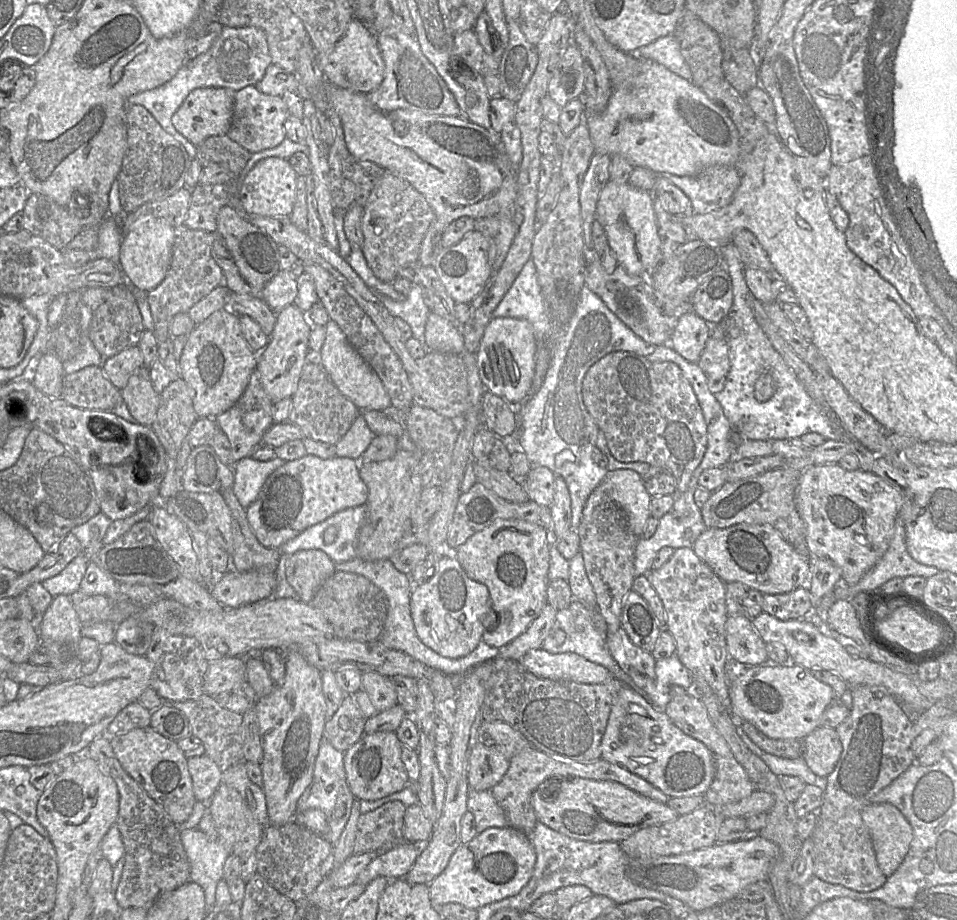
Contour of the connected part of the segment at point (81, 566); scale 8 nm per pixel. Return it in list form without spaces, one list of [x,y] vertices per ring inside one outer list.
[[[84,550],[74,558],[58,575],[42,582],[43,587],[53,596],[71,596],[80,589],[80,583],[87,570],[89,559]]]

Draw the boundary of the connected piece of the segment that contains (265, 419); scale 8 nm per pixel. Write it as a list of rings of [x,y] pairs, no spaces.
[[[255,369],[241,397],[228,410],[215,418],[218,428],[225,433],[230,442],[232,465],[242,458],[252,456],[256,447],[262,443],[264,433],[274,424],[272,404],[273,402],[264,391],[259,374]]]

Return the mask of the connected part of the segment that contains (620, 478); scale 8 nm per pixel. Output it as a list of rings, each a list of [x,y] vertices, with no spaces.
[[[630,469],[607,471],[600,484],[604,484],[604,489],[625,513],[629,529],[641,537],[651,516],[652,498],[643,485],[641,475]]]

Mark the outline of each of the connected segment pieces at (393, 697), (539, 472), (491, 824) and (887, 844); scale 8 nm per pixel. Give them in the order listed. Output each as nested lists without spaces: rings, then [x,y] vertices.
[[[376,672],[362,673],[362,689],[368,694],[377,712],[398,704],[397,694],[391,679]]]
[[[532,465],[528,474],[521,481],[529,500],[539,505],[550,506],[554,498],[555,474],[547,467]]]
[[[470,790],[467,808],[475,817],[477,834],[489,828],[509,827],[509,822],[494,798],[492,790]]]
[[[890,803],[868,804],[861,810],[879,868],[891,876],[903,862],[913,838],[912,827]]]

